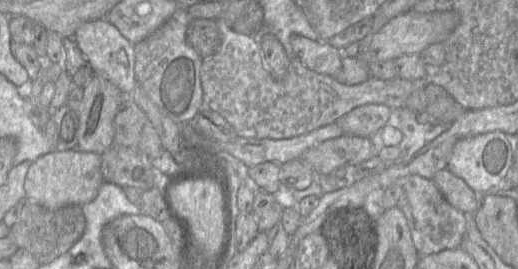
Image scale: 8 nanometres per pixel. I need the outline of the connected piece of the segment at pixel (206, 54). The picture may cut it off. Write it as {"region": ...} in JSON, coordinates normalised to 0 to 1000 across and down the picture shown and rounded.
{"region":[[[371,71],[359,115],[359,149],[390,219],[405,216],[427,171],[417,71]]]}

